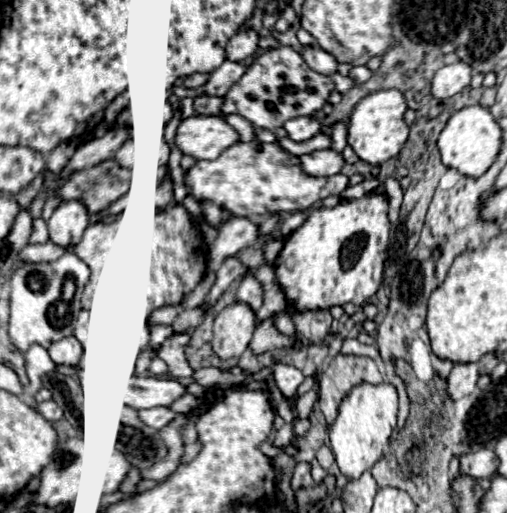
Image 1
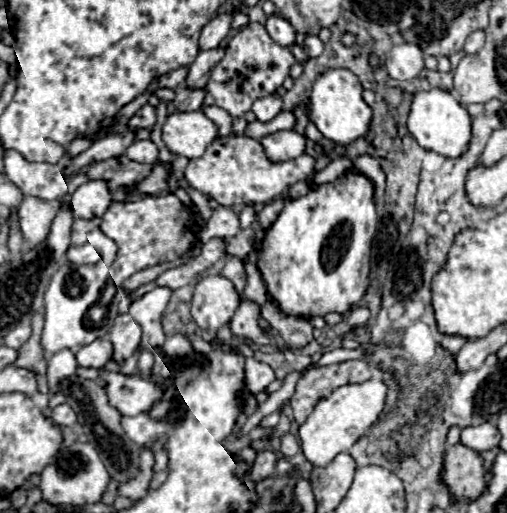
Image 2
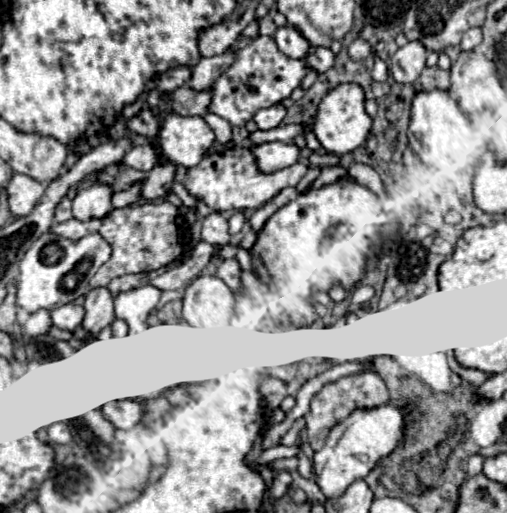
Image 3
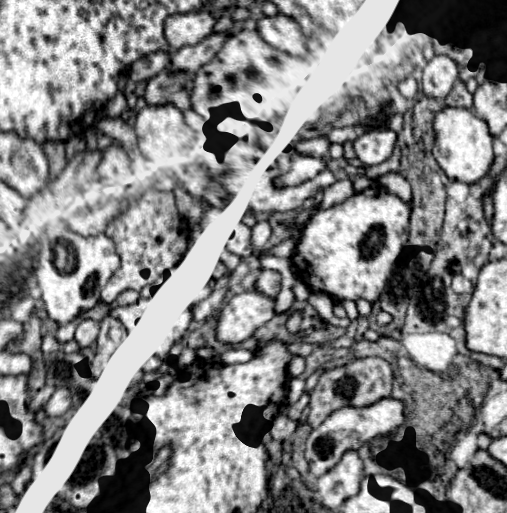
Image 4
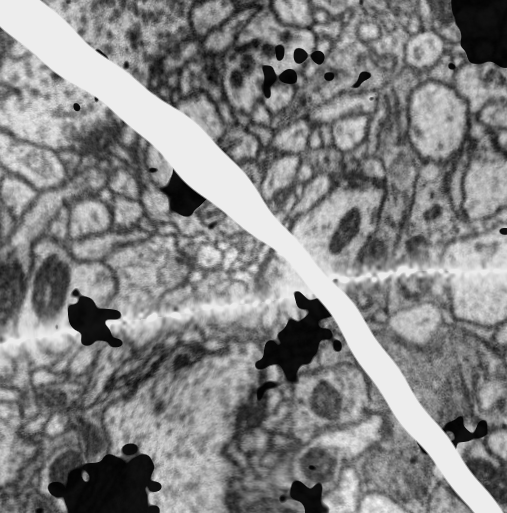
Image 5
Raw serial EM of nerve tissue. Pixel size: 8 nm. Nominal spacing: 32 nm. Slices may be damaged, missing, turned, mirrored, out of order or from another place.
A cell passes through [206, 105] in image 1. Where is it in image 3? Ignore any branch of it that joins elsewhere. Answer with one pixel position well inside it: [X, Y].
[186, 103]

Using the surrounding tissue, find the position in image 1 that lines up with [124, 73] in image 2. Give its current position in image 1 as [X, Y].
[115, 62]

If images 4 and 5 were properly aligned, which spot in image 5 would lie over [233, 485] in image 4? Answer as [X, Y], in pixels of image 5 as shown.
[181, 500]

